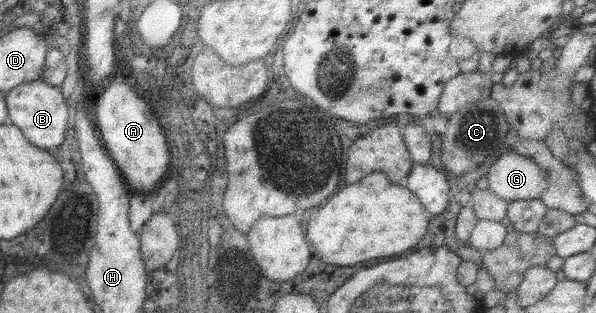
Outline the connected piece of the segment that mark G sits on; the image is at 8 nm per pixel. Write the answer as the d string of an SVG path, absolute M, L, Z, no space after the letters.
M509 149L503 151L485 174L487 189L507 203L538 199L545 190L545 173L534 162Z

